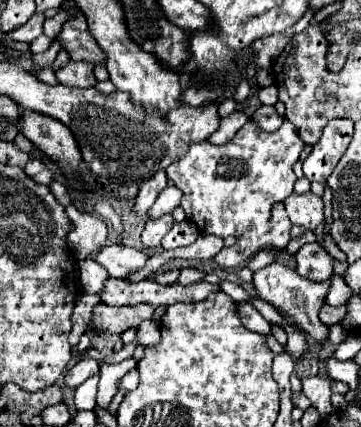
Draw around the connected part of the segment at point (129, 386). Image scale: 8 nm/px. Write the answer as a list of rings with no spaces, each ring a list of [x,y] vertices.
[[[127,373],[119,381],[119,391],[132,391],[139,384],[139,373]]]

